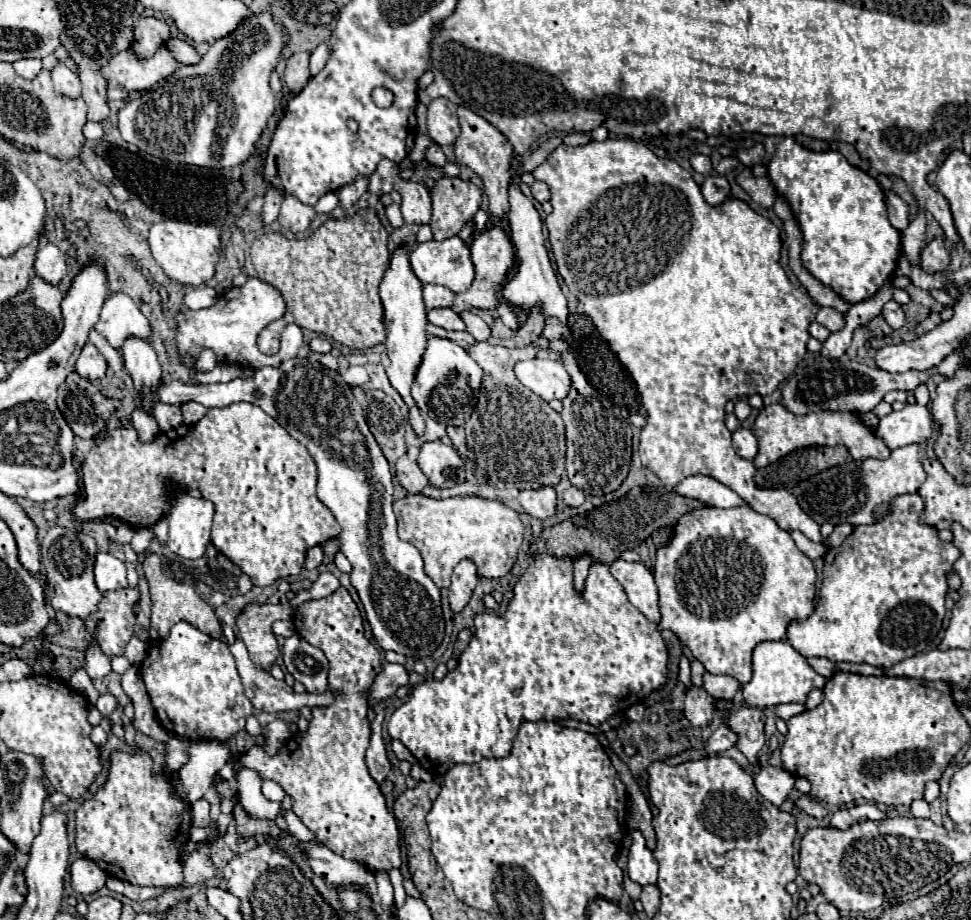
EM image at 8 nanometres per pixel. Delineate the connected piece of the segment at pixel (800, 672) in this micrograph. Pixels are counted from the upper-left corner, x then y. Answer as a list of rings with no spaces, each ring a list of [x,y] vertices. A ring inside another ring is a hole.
[[[762,641],[752,653],[752,679],[748,685],[742,685],[740,691],[744,705],[766,709],[780,703],[806,703],[806,695],[814,687],[822,689],[824,683],[826,677],[818,675],[788,641]]]

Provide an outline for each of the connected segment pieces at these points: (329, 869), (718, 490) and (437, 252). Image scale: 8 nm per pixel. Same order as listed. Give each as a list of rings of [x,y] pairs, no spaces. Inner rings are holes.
[[[300,843],[300,847],[306,851],[310,867],[316,875],[324,877],[328,883],[334,885],[360,885],[364,893],[376,899],[376,881],[370,869],[364,869],[364,865],[360,863],[348,861],[332,853],[328,847],[310,845],[310,843]]]
[[[686,477],[684,481],[680,481],[680,485],[676,485],[676,493],[680,493],[682,497],[688,499],[696,499],[704,505],[712,505],[712,507],[738,507],[744,505],[744,501],[726,485],[718,483],[712,477]]]
[[[460,237],[418,243],[410,253],[410,265],[412,265],[414,275],[422,283],[434,283],[434,285],[448,287],[448,289],[452,289],[452,293],[466,291],[474,281],[474,265],[470,259],[470,249],[462,243]]]

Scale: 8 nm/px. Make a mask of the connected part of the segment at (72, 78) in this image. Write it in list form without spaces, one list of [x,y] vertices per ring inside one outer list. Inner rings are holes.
[[[58,63],[52,71],[52,81],[54,81],[54,87],[56,87],[56,93],[60,95],[66,95],[66,97],[80,97],[80,79],[74,71],[70,71],[66,65]]]

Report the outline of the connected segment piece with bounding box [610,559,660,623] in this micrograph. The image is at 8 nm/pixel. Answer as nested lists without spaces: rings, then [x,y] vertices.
[[[616,559],[610,565],[612,577],[624,587],[628,601],[652,623],[660,621],[658,611],[658,589],[652,573],[642,563],[626,563]]]

